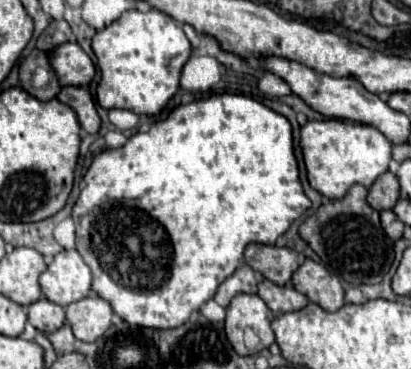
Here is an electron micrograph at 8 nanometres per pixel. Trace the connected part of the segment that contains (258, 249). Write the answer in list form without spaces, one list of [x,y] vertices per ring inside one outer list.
[[[252,243],[244,252],[245,262],[265,279],[284,286],[298,268],[298,252],[290,248]]]

